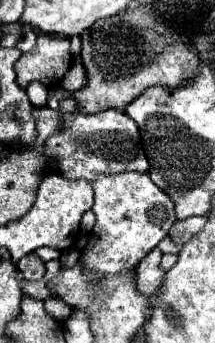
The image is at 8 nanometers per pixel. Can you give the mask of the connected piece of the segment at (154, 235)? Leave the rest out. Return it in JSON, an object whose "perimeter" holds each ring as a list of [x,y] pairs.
{"perimeter":[[[102,173],[92,183],[94,187],[94,215],[96,225],[90,231],[90,239],[86,249],[82,251],[82,263],[90,277],[100,275],[116,275],[128,269],[134,269],[148,253],[154,249],[170,227],[176,221],[174,203],[170,197],[160,191],[148,173]]]}

